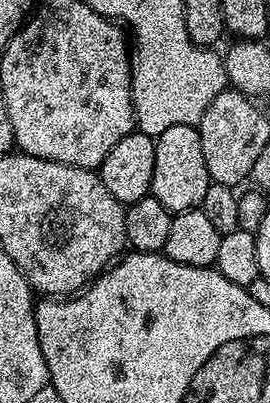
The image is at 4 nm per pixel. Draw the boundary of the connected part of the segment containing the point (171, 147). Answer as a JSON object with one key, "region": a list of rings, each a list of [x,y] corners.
{"region":[[[195,125],[166,127],[166,131],[162,131],[162,135],[158,135],[155,139],[151,196],[156,197],[158,203],[162,203],[162,207],[169,209],[173,215],[203,206],[210,182],[206,171],[206,159],[202,159],[199,128]]]}

